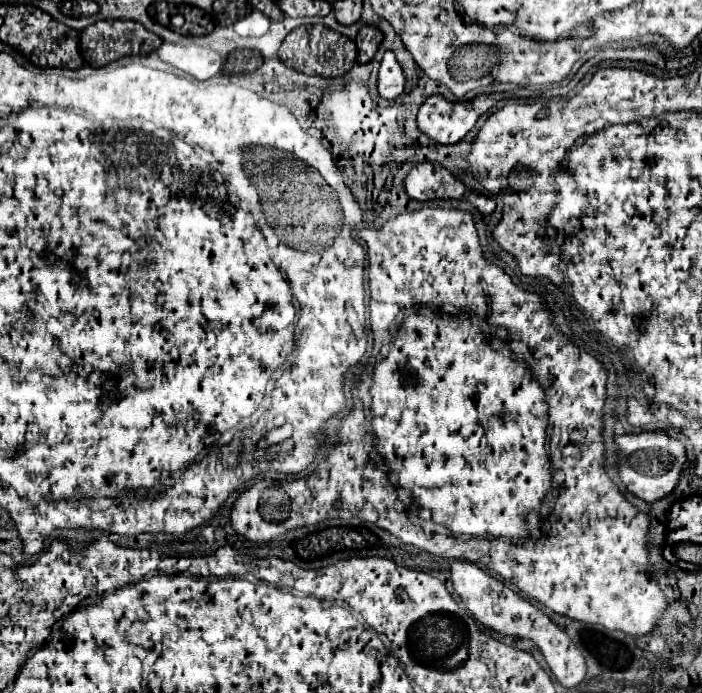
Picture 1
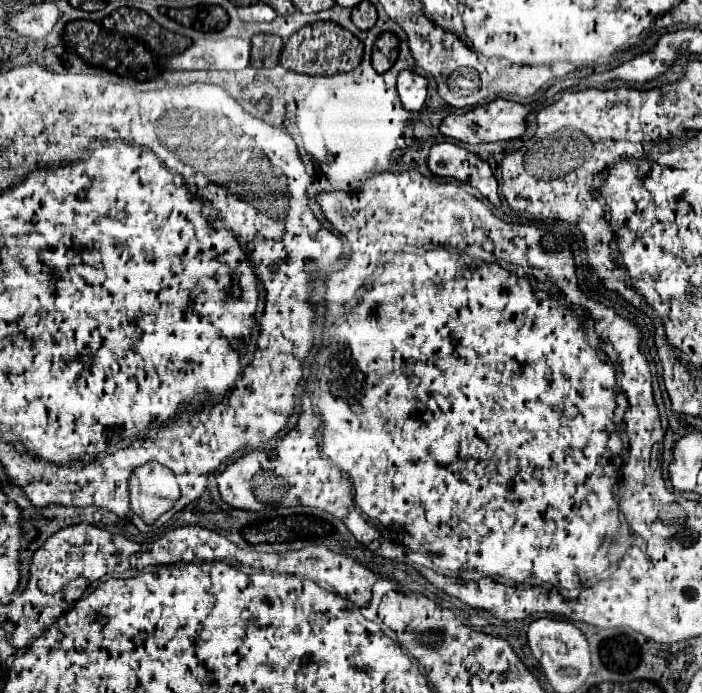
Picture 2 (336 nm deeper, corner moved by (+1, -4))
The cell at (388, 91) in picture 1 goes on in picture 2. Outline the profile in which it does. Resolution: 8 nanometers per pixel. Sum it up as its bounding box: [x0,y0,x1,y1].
[397,70,427,112]

